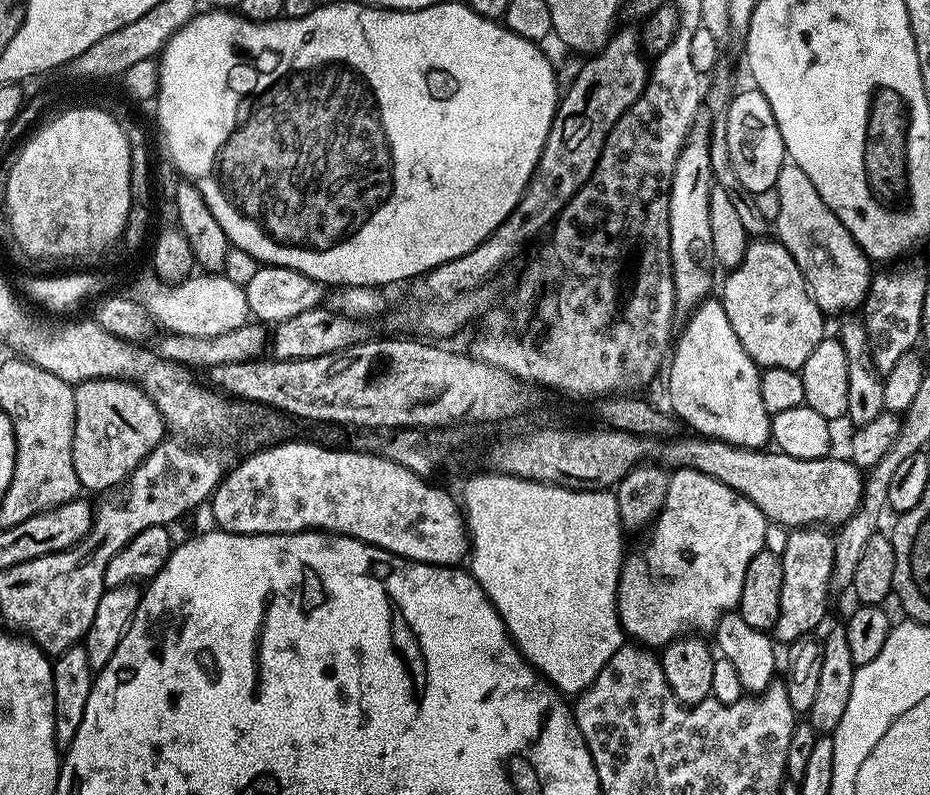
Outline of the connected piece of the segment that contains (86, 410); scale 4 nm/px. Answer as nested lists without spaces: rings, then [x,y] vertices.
[[[87,380],[75,389],[74,474],[78,474],[81,489],[107,493],[123,485],[150,450],[165,439],[166,425],[154,402],[133,381]]]

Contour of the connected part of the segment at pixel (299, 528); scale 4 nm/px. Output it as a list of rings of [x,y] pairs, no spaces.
[[[288,440],[285,444],[273,443],[264,446],[261,452],[248,456],[237,468],[229,467],[220,485],[210,497],[212,504],[212,516],[216,519],[215,527],[221,532],[233,532],[234,534],[278,534],[279,532],[306,532],[319,530],[321,532],[334,532],[337,536],[349,536],[355,540],[361,540],[367,544],[378,546],[395,556],[401,556],[407,560],[417,560],[423,564],[442,564],[445,566],[456,566],[461,563],[460,559],[467,557],[470,552],[470,541],[468,538],[468,526],[461,505],[444,488],[435,488],[432,482],[425,477],[406,470],[398,462],[394,462],[388,456],[372,452],[347,452],[344,448],[323,448],[320,444],[311,444],[308,440]]]

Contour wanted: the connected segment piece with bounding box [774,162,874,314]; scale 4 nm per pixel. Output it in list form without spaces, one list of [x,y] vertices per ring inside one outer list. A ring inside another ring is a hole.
[[[784,163],[775,189],[778,194],[775,235],[786,246],[786,250],[790,250],[820,311],[825,314],[844,314],[849,310],[859,309],[864,303],[864,295],[868,292],[874,268],[858,242],[854,242],[850,230],[846,230],[846,226],[838,222],[834,210],[830,210],[830,206],[822,202],[822,194],[814,190],[814,182],[810,182],[810,178],[806,178],[806,174],[802,174],[796,164]]]

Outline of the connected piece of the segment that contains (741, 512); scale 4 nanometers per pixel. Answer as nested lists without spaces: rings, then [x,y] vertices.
[[[675,469],[668,478],[664,505],[651,525],[652,537],[648,540],[648,549],[644,552],[644,560],[639,560],[636,556],[632,556],[628,560],[627,557],[620,566],[620,581],[616,587],[616,613],[620,619],[620,627],[624,629],[625,637],[649,650],[660,650],[671,640],[677,640],[679,636],[711,633],[715,629],[716,623],[724,617],[724,613],[733,611],[739,605],[742,582],[746,578],[746,566],[750,566],[750,558],[754,558],[754,554],[765,551],[764,539],[769,523],[770,521],[762,514],[762,510],[758,510],[758,506],[754,506],[754,502],[750,502],[750,498],[738,494],[738,490],[730,490],[730,486],[718,482],[718,478],[710,478],[710,474],[702,474],[698,470]]]

